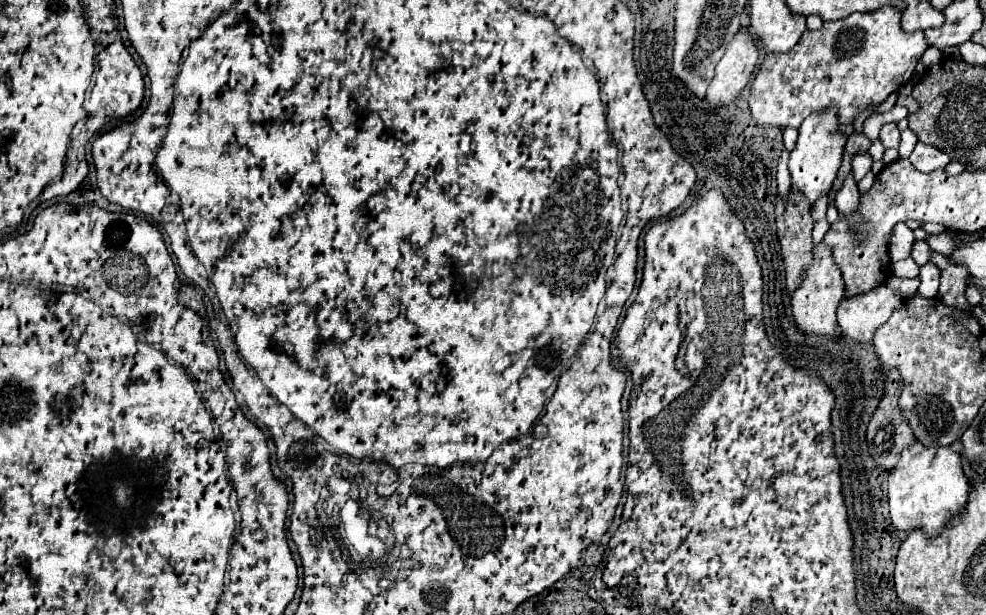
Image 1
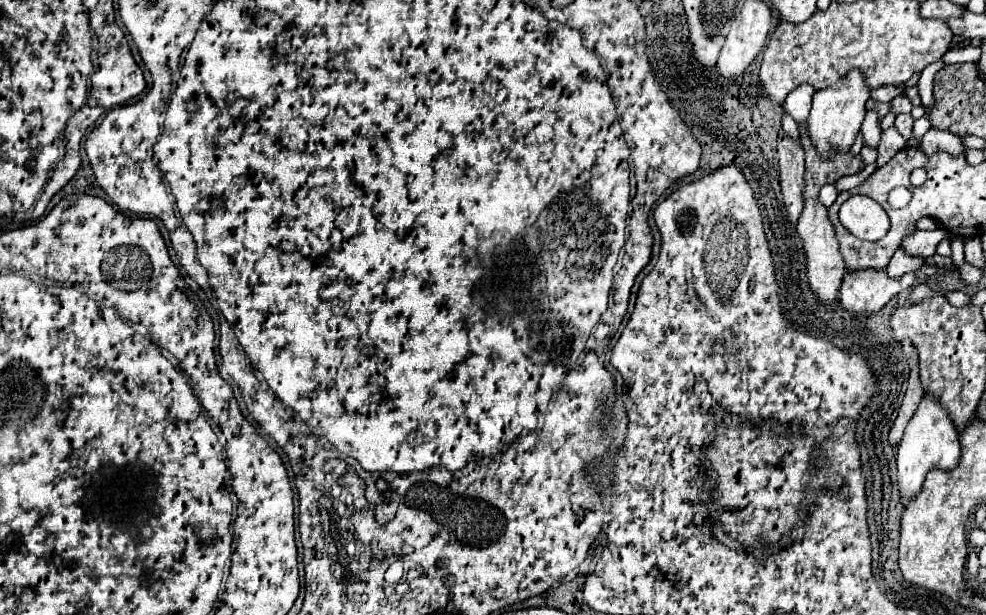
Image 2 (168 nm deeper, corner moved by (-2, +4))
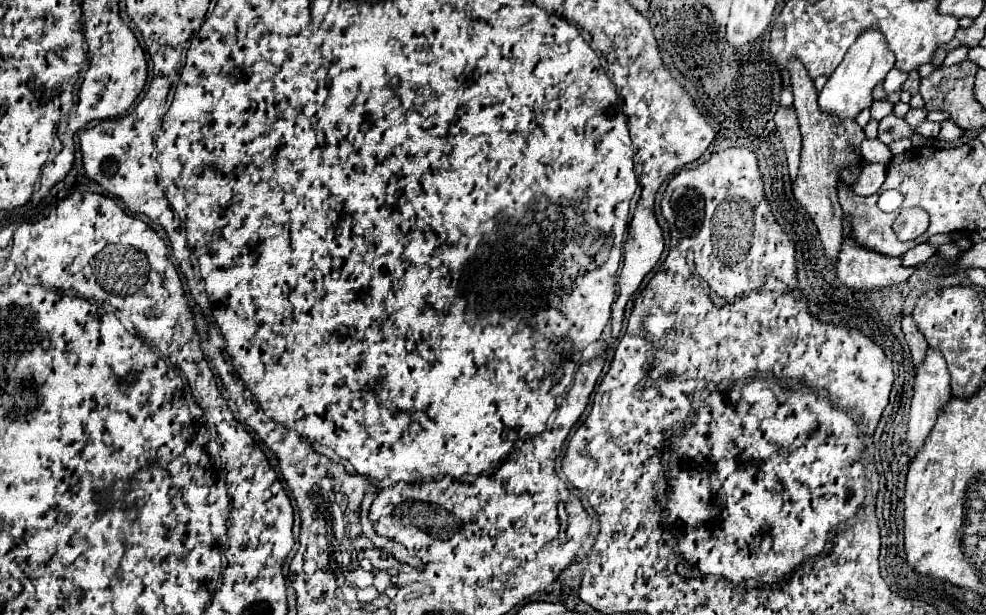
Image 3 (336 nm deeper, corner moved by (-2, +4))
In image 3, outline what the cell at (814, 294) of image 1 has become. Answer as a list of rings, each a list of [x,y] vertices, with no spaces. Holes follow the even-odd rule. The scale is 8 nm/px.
[[[789,61],[787,71],[791,75],[791,87],[795,95],[795,109],[797,119],[803,135],[803,149],[801,149],[801,169],[793,183],[795,199],[805,207],[811,215],[815,227],[819,229],[821,243],[829,261],[837,261],[843,243],[843,209],[837,201],[837,183],[839,183],[839,167],[851,167],[861,161],[861,141],[865,139],[863,129],[857,125],[855,119],[835,121],[835,117],[827,117],[819,109],[817,103],[817,89],[813,79],[807,77],[807,69],[803,69],[801,61]]]

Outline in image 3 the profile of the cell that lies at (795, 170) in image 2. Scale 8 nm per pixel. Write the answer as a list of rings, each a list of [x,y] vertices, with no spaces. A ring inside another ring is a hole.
[[[779,105],[775,113],[775,125],[781,135],[781,141],[787,151],[787,163],[789,163],[789,175],[795,179],[799,171],[799,153],[801,153],[801,133],[797,125],[797,115],[793,107],[783,107]]]

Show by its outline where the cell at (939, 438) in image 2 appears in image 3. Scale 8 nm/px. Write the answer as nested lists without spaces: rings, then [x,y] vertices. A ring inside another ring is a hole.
[[[929,347],[925,353],[923,363],[917,367],[917,375],[915,375],[915,395],[913,395],[913,405],[911,405],[911,419],[909,419],[909,431],[907,431],[907,441],[909,441],[909,449],[911,455],[915,455],[915,451],[921,449],[925,437],[931,433],[937,415],[941,413],[943,405],[947,403],[947,397],[951,397],[951,387],[949,387],[949,371],[947,365],[943,361],[943,355]]]

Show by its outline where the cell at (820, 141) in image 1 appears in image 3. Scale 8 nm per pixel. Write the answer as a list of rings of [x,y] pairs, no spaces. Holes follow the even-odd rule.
[[[867,29],[859,35],[855,45],[845,53],[845,59],[835,69],[835,73],[829,77],[827,85],[823,87],[819,95],[819,105],[827,113],[835,113],[839,117],[855,119],[857,113],[873,103],[873,87],[885,79],[885,75],[893,69],[895,55],[891,49],[887,49],[887,41],[883,41],[883,33],[877,29]]]

